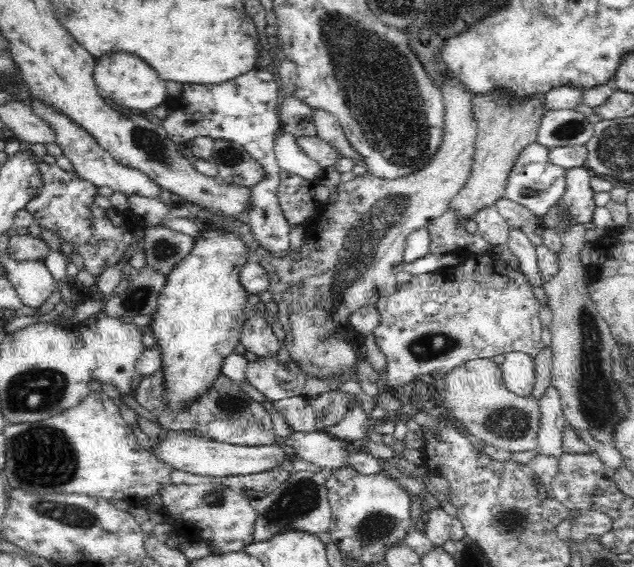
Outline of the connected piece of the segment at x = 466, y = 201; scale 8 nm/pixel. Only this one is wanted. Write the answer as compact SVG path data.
M496 88L492 94L473 95L471 103L472 117L478 125L471 173L464 186L449 202L449 208L455 210L457 224L462 226L468 222L470 216L474 217L482 208L495 206L496 200L503 196L508 175L518 155L537 139L539 125L546 112L543 94L511 100L509 94L501 88Z

